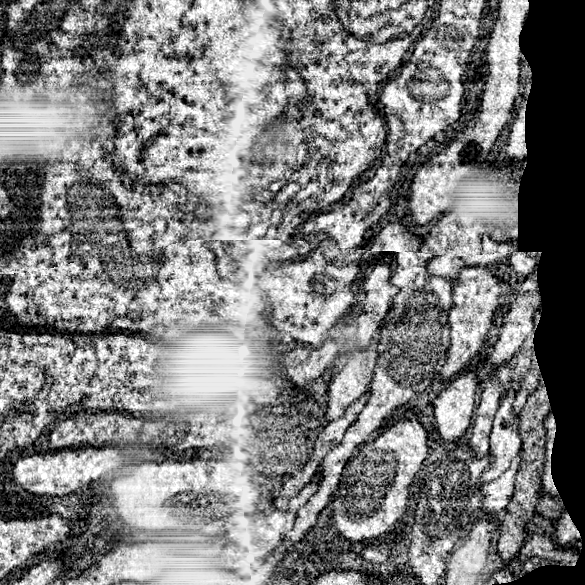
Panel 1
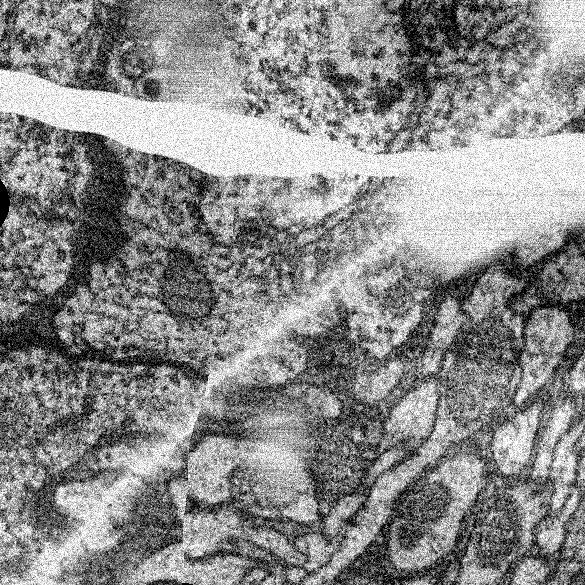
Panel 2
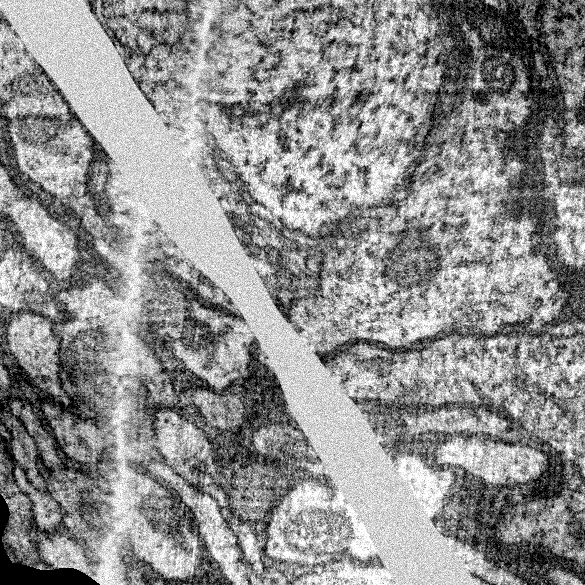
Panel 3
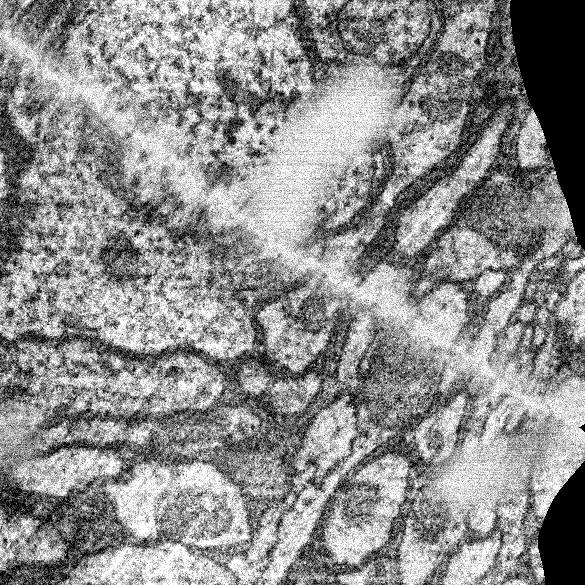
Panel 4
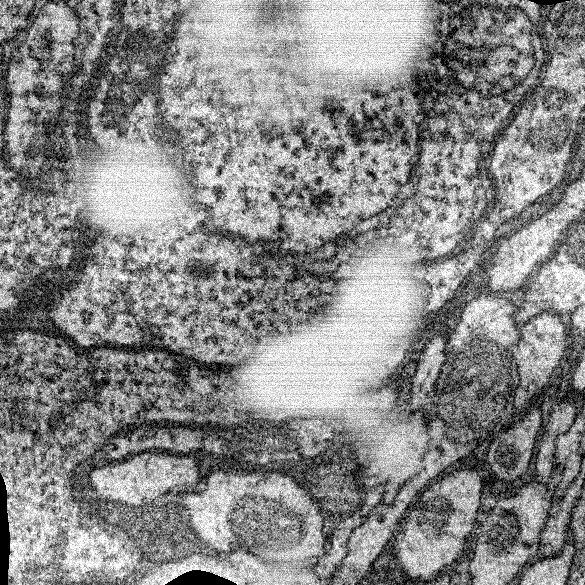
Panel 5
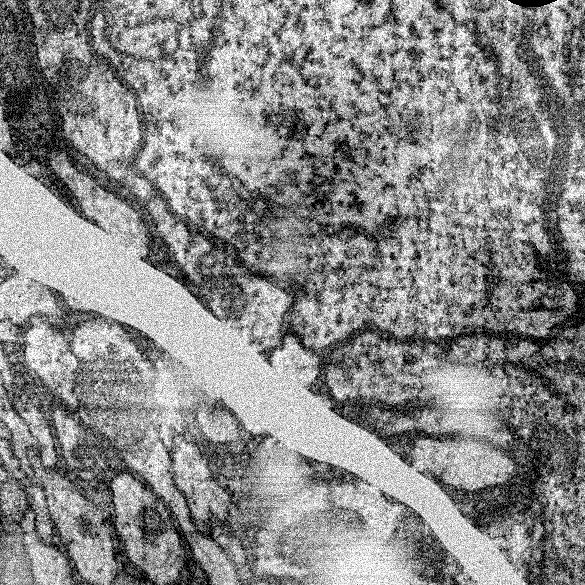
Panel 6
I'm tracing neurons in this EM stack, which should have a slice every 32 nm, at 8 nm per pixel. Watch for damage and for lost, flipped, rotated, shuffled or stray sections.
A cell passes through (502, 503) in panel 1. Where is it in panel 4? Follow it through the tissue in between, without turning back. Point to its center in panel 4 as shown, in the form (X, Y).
(484, 515)

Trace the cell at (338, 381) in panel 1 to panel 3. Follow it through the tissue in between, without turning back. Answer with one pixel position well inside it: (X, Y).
(185, 448)

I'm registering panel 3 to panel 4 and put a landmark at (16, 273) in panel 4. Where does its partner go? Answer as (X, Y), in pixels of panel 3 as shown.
(535, 260)

